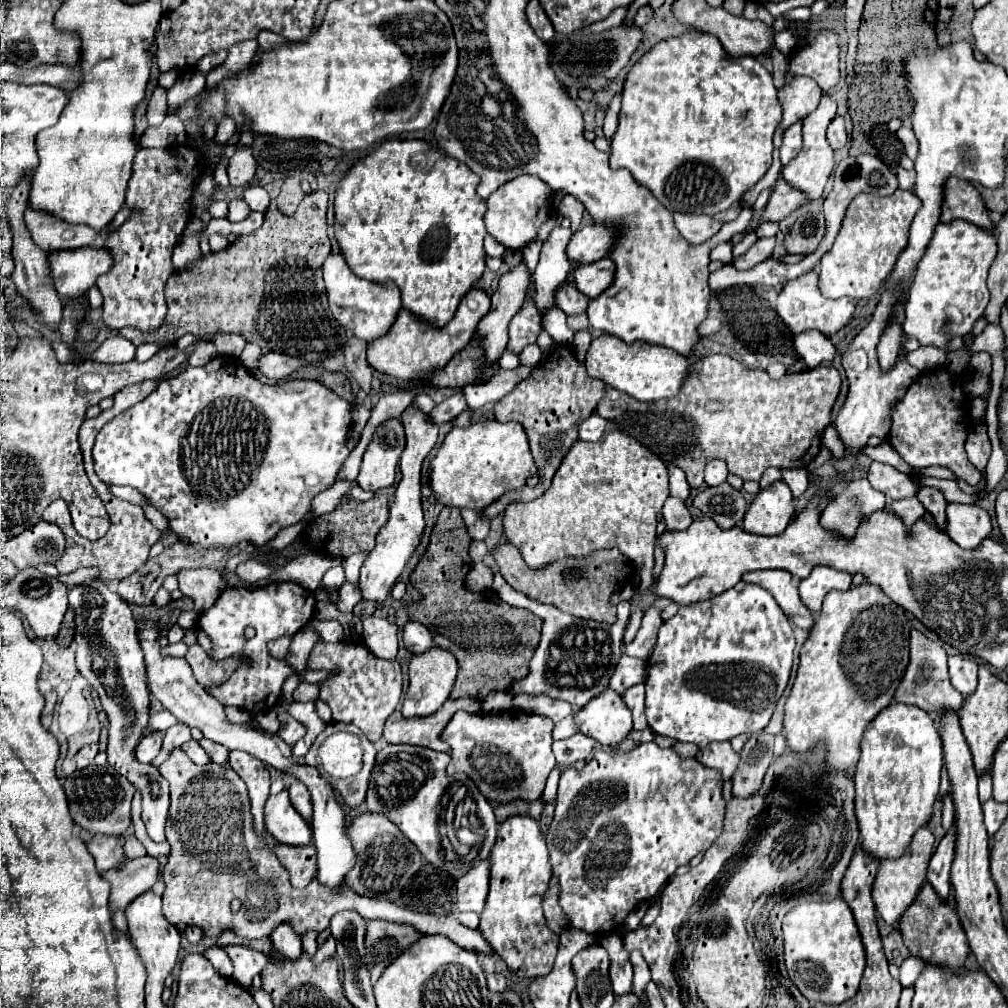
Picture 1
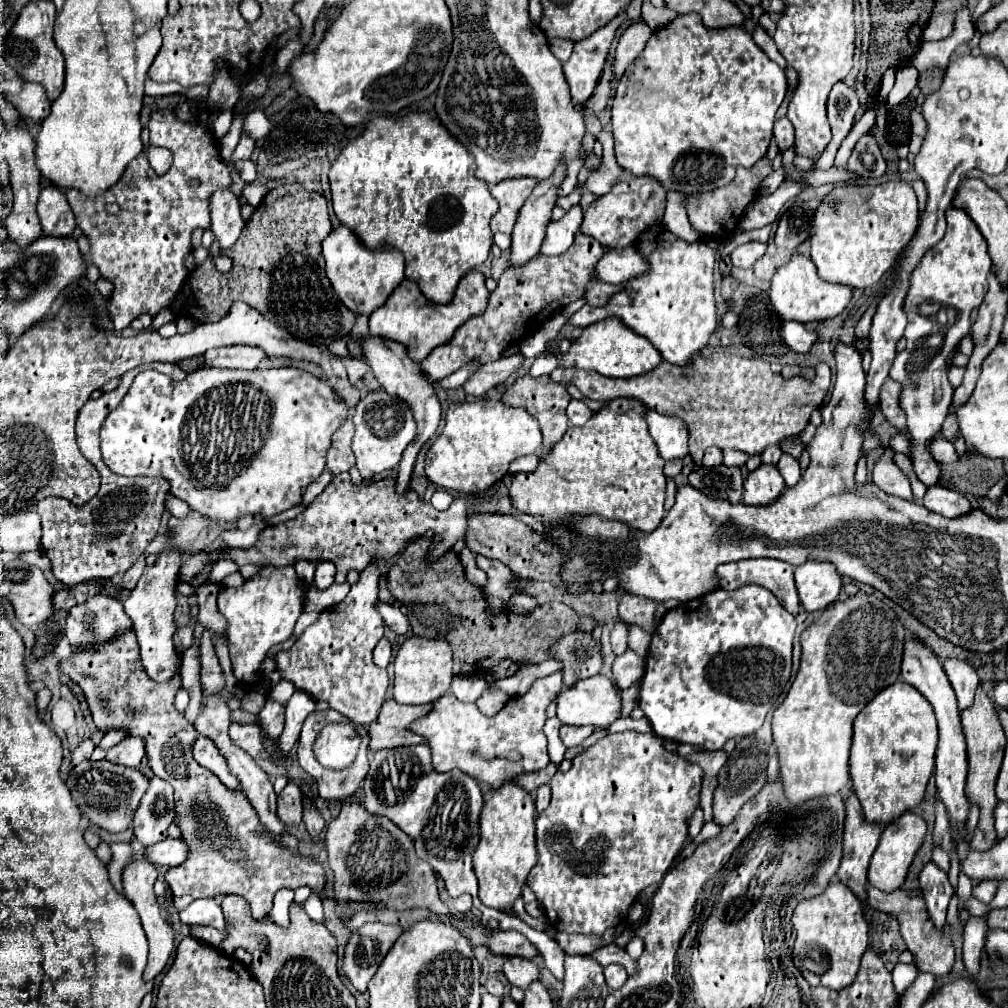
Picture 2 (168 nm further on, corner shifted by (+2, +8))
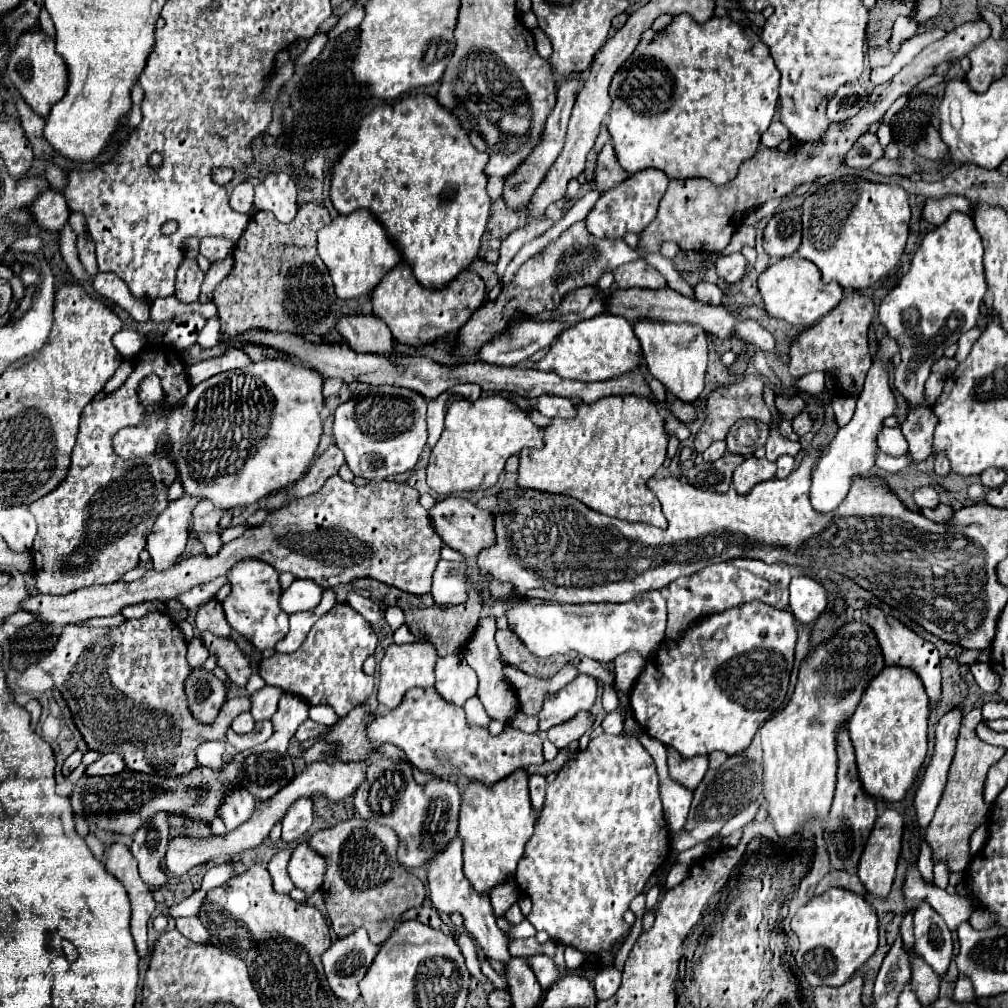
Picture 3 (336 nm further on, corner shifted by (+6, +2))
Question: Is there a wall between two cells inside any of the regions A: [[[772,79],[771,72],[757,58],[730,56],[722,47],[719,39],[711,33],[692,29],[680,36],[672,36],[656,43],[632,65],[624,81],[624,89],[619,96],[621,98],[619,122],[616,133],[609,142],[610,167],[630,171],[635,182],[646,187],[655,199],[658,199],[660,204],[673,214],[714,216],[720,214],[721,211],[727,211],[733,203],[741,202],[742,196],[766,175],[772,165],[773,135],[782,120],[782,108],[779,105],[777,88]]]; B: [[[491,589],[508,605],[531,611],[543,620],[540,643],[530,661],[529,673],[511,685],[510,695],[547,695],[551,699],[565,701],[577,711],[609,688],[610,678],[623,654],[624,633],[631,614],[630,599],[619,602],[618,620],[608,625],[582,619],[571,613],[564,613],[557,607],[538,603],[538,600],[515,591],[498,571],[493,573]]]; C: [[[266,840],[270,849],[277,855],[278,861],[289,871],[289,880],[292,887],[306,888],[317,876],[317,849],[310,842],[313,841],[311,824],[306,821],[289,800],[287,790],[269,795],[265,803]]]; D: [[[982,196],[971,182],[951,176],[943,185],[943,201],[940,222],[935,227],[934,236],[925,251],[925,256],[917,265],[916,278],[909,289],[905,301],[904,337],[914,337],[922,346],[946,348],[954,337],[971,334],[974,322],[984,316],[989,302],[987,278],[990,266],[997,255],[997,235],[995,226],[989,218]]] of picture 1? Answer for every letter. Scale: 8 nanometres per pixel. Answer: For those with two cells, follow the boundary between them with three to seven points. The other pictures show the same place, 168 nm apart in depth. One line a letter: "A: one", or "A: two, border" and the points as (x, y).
A: one
B: one
C: two, border (267, 834), (278, 842), (291, 846), (311, 844)
D: two, border (940, 222), (963, 219), (994, 232)

